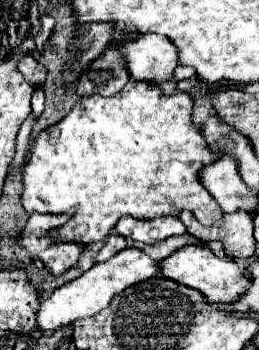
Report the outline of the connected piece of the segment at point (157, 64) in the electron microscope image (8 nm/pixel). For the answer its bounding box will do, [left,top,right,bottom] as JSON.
[101,31,177,95]

